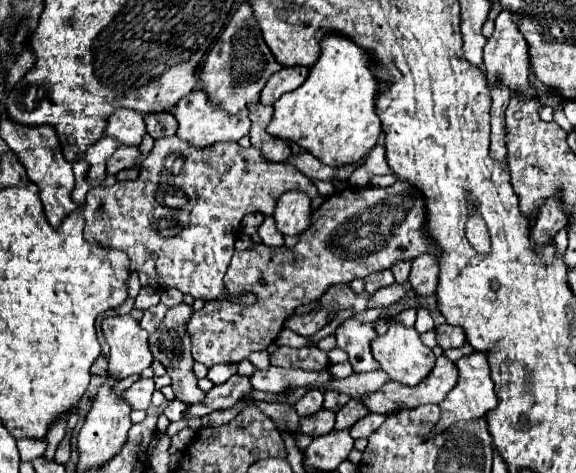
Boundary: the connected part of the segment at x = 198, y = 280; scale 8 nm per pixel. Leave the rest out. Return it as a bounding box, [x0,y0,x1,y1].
[85,135,319,301]

